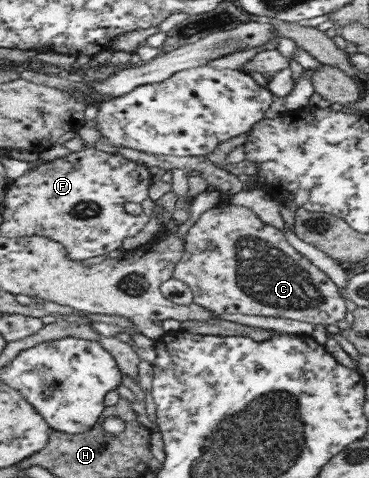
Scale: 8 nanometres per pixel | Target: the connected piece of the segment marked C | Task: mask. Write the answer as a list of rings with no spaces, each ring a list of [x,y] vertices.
[[[223,202],[214,207],[205,210],[199,215],[196,223],[189,228],[186,236],[185,254],[179,261],[173,275],[176,279],[181,279],[187,283],[194,292],[194,301],[196,305],[203,307],[211,313],[242,313],[242,315],[260,315],[260,317],[284,317],[284,319],[294,319],[294,321],[304,321],[304,323],[312,323],[312,325],[335,325],[341,319],[344,319],[344,299],[340,297],[336,284],[334,284],[324,272],[318,267],[310,263],[306,257],[302,256],[298,251],[294,250],[286,240],[284,240],[283,230],[265,225],[252,213],[248,208],[232,205]]]

